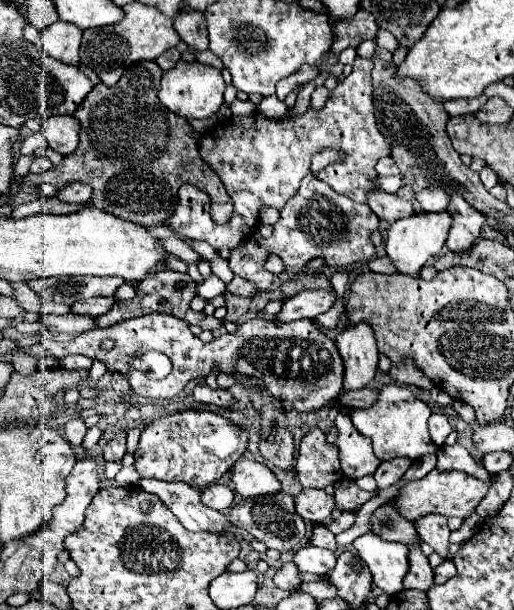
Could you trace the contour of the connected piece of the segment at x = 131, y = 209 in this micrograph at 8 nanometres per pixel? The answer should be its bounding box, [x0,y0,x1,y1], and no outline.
[23,62,223,224]

